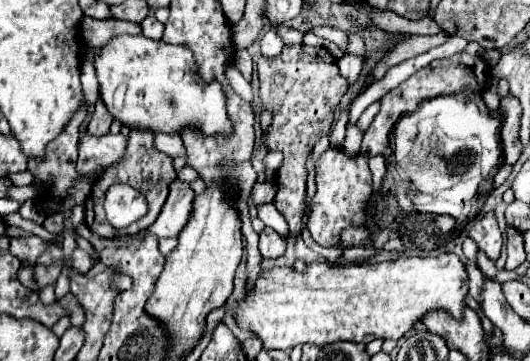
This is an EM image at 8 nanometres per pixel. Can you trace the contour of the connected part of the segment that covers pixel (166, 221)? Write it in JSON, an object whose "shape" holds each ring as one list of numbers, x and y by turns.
{"shape":[[174,179,174,183,170,183,170,195,168,195,158,219,154,221,154,225,150,229,146,229,138,235,144,237,148,231,152,231,156,237,176,237,182,231,182,227,186,225,186,221,190,219,192,199,194,199,192,187,180,179]]}

